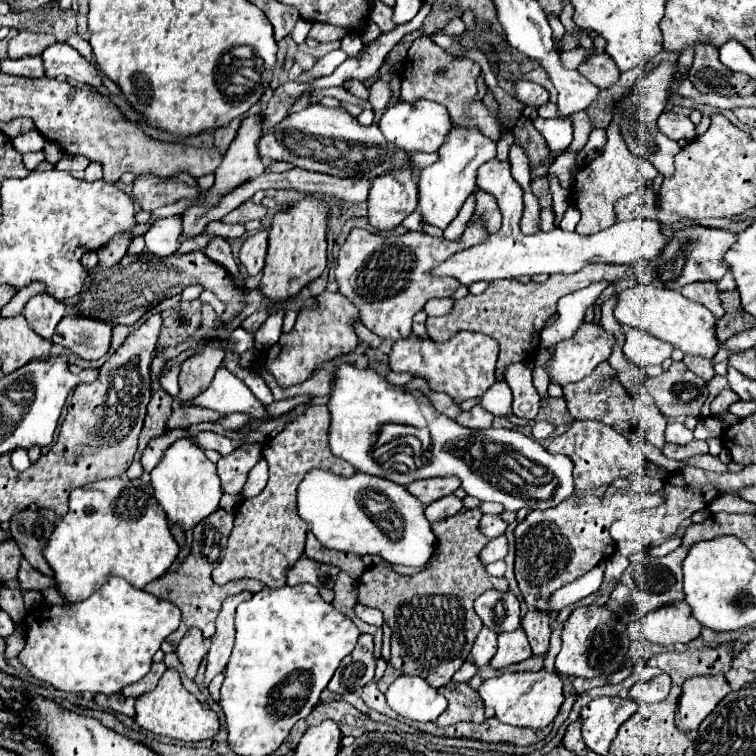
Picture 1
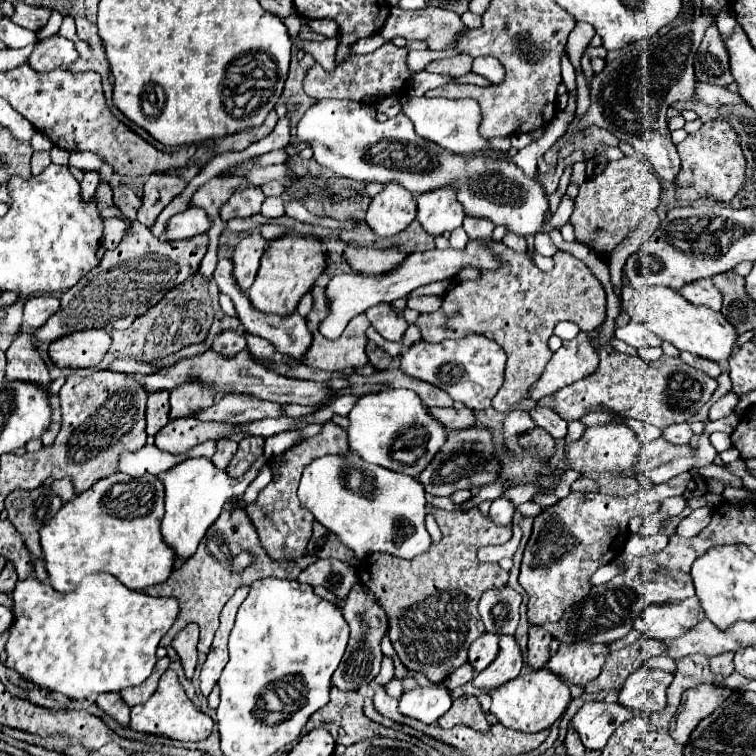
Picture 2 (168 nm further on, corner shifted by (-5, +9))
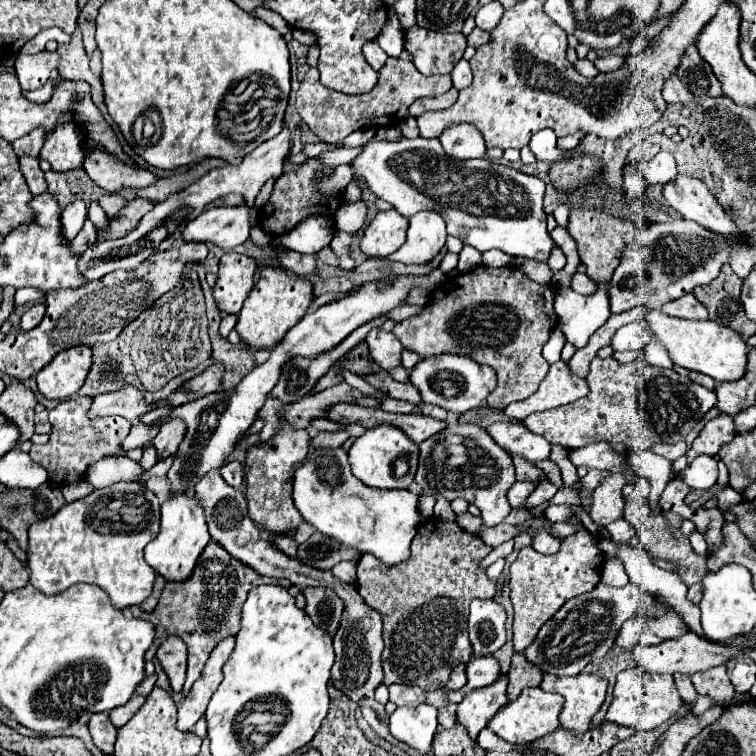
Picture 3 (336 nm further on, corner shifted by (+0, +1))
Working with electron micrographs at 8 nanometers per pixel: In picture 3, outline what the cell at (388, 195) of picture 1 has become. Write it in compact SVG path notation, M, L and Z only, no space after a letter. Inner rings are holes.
M396 209L380 211L364 229L360 249L372 257L388 257L406 241L408 219Z

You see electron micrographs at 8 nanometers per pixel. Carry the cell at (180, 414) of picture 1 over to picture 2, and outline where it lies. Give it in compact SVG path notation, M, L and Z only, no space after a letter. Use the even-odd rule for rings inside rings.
M225 395L213 407L203 409L195 415L201 421L217 421L217 423L251 423L267 417L283 417L283 409L279 403L263 401L253 395Z

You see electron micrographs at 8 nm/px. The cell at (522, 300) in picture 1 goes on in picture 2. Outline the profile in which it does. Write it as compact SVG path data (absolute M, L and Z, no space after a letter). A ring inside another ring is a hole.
M467 217L463 229L469 239L489 243L489 249L495 251L497 259L501 259L501 267L497 271L481 271L475 281L461 281L455 285L443 297L441 309L419 315L415 325L421 329L421 339L429 343L461 339L471 333L485 335L487 339L499 343L507 353L507 369L505 383L493 397L493 409L509 411L515 403L527 399L529 387L541 377L547 361L551 359L547 341L559 321L573 321L581 327L581 331L591 331L605 321L605 289L587 265L569 253L557 253L555 267L549 273L543 273L529 257L525 257L525 253L509 253L503 243L491 243L489 234L495 229L491 221Z

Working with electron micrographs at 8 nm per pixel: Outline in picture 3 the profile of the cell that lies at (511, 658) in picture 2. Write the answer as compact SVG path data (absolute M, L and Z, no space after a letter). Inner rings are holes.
M500 673L494 683L468 691L464 701L458 705L458 723L464 723L464 727L468 727L472 739L478 737L478 733L486 727L488 719L506 703L506 687L508 675Z

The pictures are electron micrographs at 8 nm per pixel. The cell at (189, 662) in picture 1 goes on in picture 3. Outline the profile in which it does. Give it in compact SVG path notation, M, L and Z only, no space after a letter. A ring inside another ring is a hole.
M172 635L172 639L164 641L160 645L156 657L160 659L160 663L170 679L172 691L180 691L184 685L184 679L186 679L186 661L188 661L186 643L182 641L182 637Z

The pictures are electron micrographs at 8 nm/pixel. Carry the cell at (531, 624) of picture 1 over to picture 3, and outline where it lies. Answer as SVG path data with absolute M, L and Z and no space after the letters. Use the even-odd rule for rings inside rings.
M518 651L512 657L512 667L508 671L508 679L510 679L510 683L508 683L508 701L512 701L522 693L522 689L540 685L542 671L538 671L538 667L534 663L530 663L522 651Z

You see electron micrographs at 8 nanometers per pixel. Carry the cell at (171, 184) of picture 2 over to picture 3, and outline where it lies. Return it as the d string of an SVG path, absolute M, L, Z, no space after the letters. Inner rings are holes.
M134 199L134 201L128 201L128 205L118 213L118 217L110 219L110 225L108 225L108 231L106 231L106 239L118 239L118 237L124 237L128 235L130 231L136 229L136 225L140 223L140 219L152 211L156 207L156 201L150 201L150 199Z

